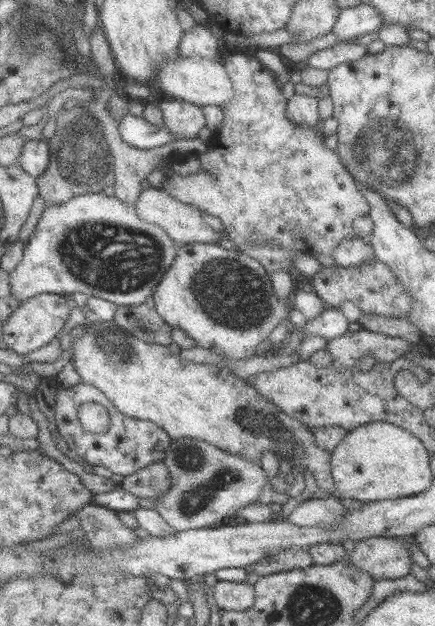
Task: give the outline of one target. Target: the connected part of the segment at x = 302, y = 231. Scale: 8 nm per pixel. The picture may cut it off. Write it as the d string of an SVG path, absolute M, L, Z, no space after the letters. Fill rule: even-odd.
M234 53L227 57L223 63L225 72L229 77L232 84L233 96L230 101L224 102L219 105L221 111L221 124L214 134L210 133L207 140L208 148L206 148L201 154L199 154L199 169L196 174L190 175L178 175L171 172L161 182L161 190L168 192L172 197L175 197L181 203L193 205L208 215L213 215L222 223L224 236L226 239L234 243L234 247L238 249L239 253L248 255L252 260L258 261L260 266L266 271L268 276L272 276L274 272L289 272L292 271L292 254L317 256L318 254L330 256L334 252L334 248L338 246L338 243L342 240L352 239L355 235L355 229L353 228L353 221L358 219L361 215L367 215L368 204L361 196L359 189L357 188L357 182L348 173L348 170L344 167L344 164L339 160L337 153L334 149L329 149L324 143L325 137L322 135L322 131L319 126L301 126L293 124L287 117L285 112L285 105L287 99L282 96L281 87L276 81L275 75L264 64L261 64L257 59L252 57L246 57L242 53ZM254 232L257 236L260 236L261 241L258 245L252 245L252 242L248 242L248 236Z

